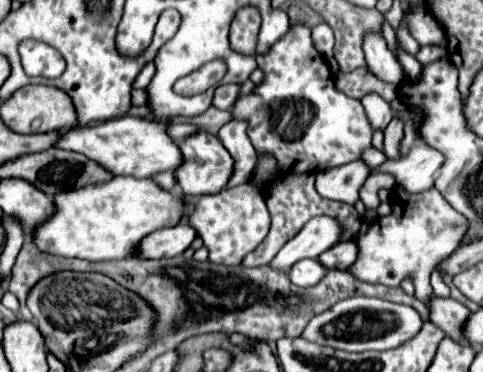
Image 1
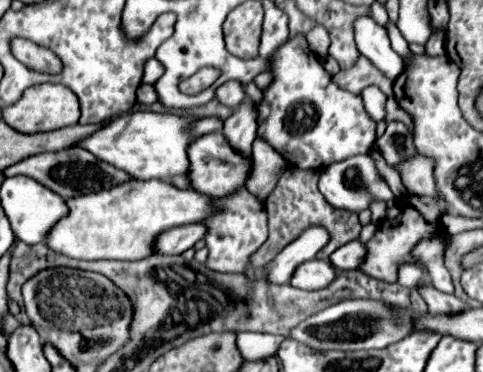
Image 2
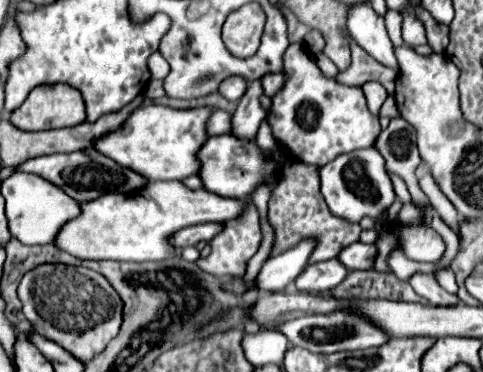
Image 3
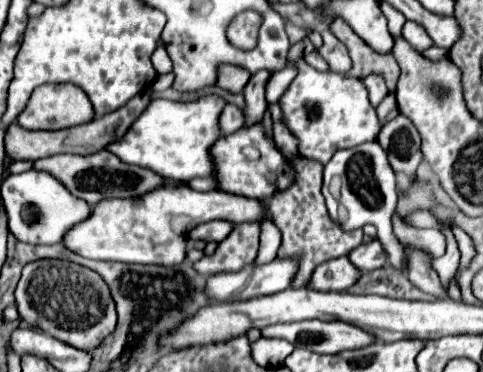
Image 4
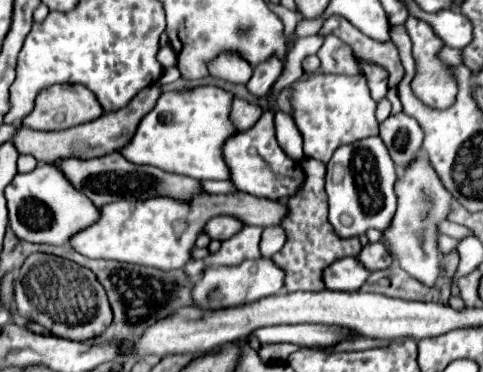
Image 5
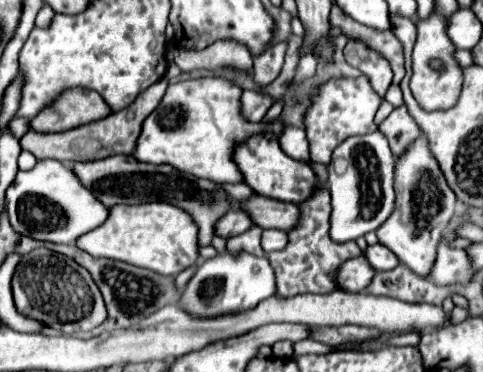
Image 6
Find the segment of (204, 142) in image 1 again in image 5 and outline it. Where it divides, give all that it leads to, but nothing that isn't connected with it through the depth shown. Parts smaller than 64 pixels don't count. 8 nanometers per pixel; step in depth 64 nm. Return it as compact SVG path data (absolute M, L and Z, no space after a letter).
M264 110L260 120L252 128L248 128L246 132L238 132L236 136L230 136L224 142L222 152L224 152L224 162L228 162L230 182L238 192L246 192L268 200L280 200L296 194L304 182L302 168L294 160L290 160L276 142L274 110Z

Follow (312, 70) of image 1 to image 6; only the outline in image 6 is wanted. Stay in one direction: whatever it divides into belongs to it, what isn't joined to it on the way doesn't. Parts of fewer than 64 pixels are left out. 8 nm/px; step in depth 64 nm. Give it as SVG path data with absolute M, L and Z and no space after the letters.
M366 76L344 78L344 80L332 78L328 80L328 84L318 86L304 114L304 130L310 146L310 158L320 164L330 164L334 148L342 144L348 136L364 136L368 132L376 132L374 114L380 102L382 98L372 90Z

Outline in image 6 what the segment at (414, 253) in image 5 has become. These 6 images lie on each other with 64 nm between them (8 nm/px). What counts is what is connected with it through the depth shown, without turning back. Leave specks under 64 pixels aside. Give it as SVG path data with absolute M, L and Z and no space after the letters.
M420 136L412 148L396 164L396 208L392 216L376 230L378 240L386 244L402 264L406 264L414 274L428 278L432 264L436 262L436 250L442 232L446 230L450 218L454 216L456 196L444 182L444 174L428 150L428 142Z

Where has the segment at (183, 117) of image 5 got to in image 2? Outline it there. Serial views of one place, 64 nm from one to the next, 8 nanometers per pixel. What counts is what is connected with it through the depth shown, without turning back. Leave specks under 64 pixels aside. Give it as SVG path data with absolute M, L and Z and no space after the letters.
M128 112L128 114L120 114L118 118L112 118L106 126L102 126L100 130L96 130L94 134L86 136L86 140L78 140L74 146L76 148L84 148L90 154L94 154L98 160L104 160L124 172L128 172L128 176L136 178L136 180L168 180L170 176L176 174L184 174L188 172L188 144L194 140L194 136L188 136L186 126L192 124L192 118L182 118L182 116L174 116L174 114L156 114L156 112Z

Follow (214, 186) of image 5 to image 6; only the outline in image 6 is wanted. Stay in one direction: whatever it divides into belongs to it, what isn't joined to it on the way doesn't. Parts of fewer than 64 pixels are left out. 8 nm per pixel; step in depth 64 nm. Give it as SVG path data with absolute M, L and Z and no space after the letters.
M242 182L240 184L224 184L224 192L228 192L228 196L232 196L238 202L254 196L254 192L250 188L246 188L246 184L242 184Z

